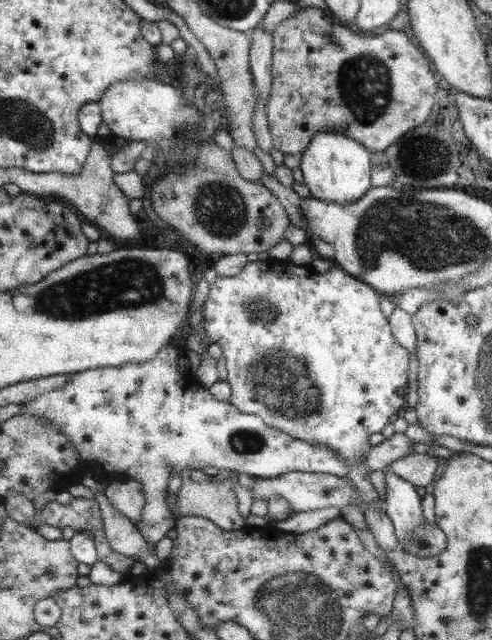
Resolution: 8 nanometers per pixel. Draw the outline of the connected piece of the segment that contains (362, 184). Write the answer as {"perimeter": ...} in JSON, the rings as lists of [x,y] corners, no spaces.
{"perimeter":[[[319,131],[308,140],[308,145],[300,155],[299,169],[303,184],[309,189],[309,197],[337,204],[349,204],[363,197],[370,190],[370,155],[368,149],[356,140],[333,131]]]}

